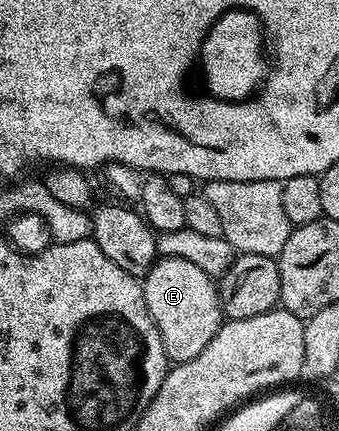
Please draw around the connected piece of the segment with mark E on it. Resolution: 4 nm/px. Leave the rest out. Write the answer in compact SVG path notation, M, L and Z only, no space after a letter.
M159 256L141 282L144 303L162 336L167 362L196 359L224 323L224 301L220 293L218 297L215 278L204 275L188 259Z

